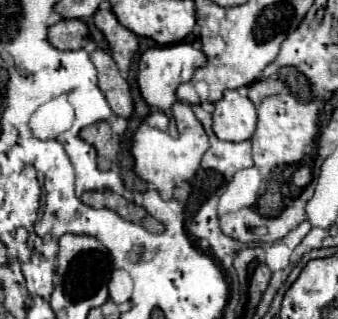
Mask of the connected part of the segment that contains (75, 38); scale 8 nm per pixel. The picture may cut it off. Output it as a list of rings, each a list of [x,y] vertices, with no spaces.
[[[61,19],[49,27],[49,43],[61,51],[83,49],[87,43],[87,27],[79,19]]]

